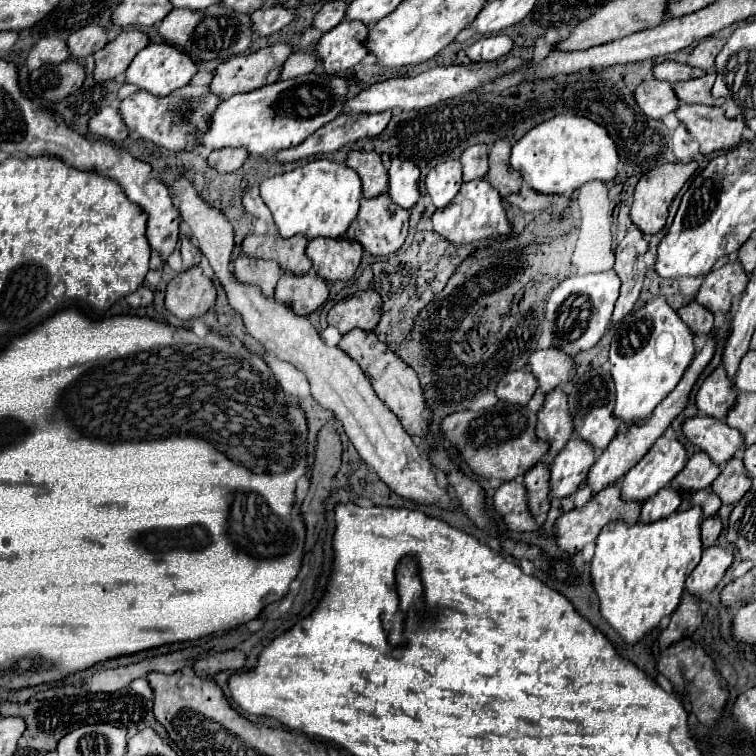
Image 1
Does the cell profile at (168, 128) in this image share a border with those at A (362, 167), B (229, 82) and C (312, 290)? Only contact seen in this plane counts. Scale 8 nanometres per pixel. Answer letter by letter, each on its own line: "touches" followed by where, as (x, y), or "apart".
A: apart
B: touches (213, 93)
C: apart

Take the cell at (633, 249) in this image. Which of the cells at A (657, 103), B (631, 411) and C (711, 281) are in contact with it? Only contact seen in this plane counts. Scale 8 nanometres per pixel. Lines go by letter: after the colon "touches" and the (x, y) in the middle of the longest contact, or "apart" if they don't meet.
A: apart
B: touches (623, 318)
C: apart

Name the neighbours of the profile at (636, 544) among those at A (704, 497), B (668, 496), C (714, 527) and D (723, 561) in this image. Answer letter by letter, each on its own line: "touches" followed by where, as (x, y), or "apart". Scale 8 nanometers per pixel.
A: touches (700, 508)
B: touches (657, 520)
C: touches (700, 534)
D: touches (693, 569)

